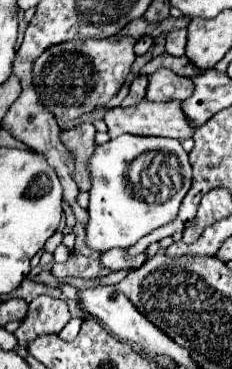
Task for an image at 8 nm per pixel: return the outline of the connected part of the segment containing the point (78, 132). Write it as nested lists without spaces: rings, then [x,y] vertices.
[[[82,121],[80,125],[62,131],[64,145],[68,145],[68,149],[72,149],[72,153],[76,153],[76,171],[72,177],[80,185],[80,191],[90,191],[90,187],[92,187],[88,165],[90,165],[90,157],[94,155],[94,149],[96,149],[94,137],[96,137],[96,129],[88,121]]]

